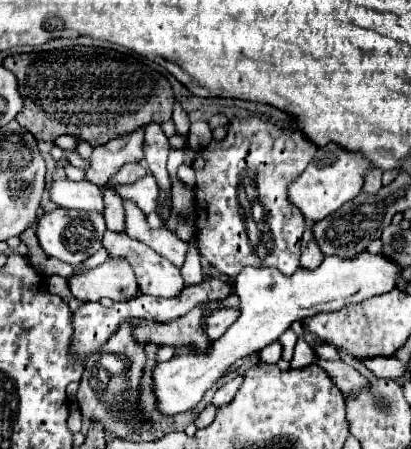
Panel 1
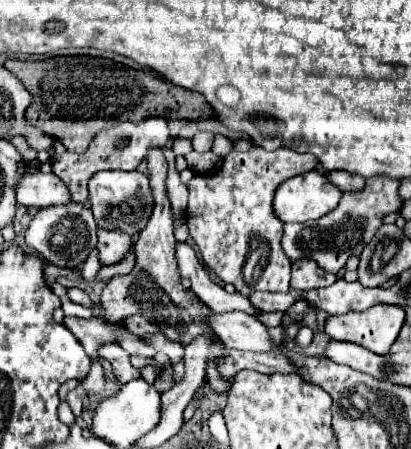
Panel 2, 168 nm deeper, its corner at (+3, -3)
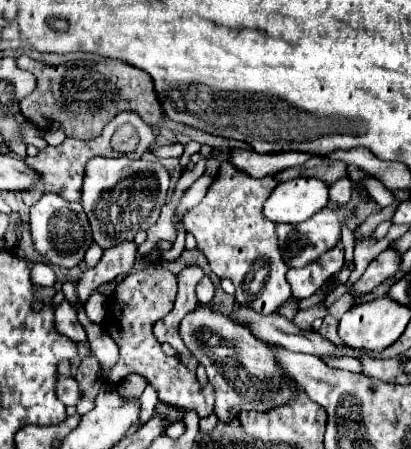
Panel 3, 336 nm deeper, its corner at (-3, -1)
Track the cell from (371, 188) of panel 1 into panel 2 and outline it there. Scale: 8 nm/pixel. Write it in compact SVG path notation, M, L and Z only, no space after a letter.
M332 171L330 179L346 193L350 191L362 191L362 187L366 185L366 179L360 175L350 175L348 171Z

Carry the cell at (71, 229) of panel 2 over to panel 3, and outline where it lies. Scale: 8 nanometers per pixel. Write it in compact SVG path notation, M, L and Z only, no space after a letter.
M44 193L42 199L30 207L30 225L34 247L50 265L66 269L76 267L92 245L92 233L82 205L64 201L62 197L56 197L56 193Z

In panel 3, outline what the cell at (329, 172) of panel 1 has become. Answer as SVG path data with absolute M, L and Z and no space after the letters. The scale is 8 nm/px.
M290 179L278 183L264 203L264 217L274 223L300 223L328 205L328 185L320 179Z

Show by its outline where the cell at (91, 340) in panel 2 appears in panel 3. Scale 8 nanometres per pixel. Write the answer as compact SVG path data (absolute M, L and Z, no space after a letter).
M62 301L56 307L56 329L58 333L64 333L72 341L86 341L86 331L78 323L76 309L68 301Z

